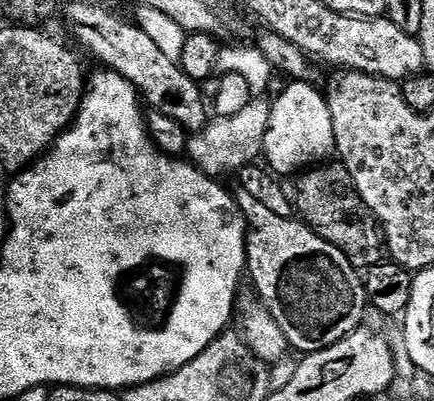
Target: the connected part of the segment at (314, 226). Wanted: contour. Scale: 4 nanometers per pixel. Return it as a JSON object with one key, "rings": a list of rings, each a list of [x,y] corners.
{"rings":[[[338,160],[313,166],[295,179],[294,206],[299,217],[315,234],[322,236],[334,248],[338,248],[357,268],[376,266],[385,261],[384,235],[372,214],[372,210],[357,192],[354,180],[347,168]]]}

